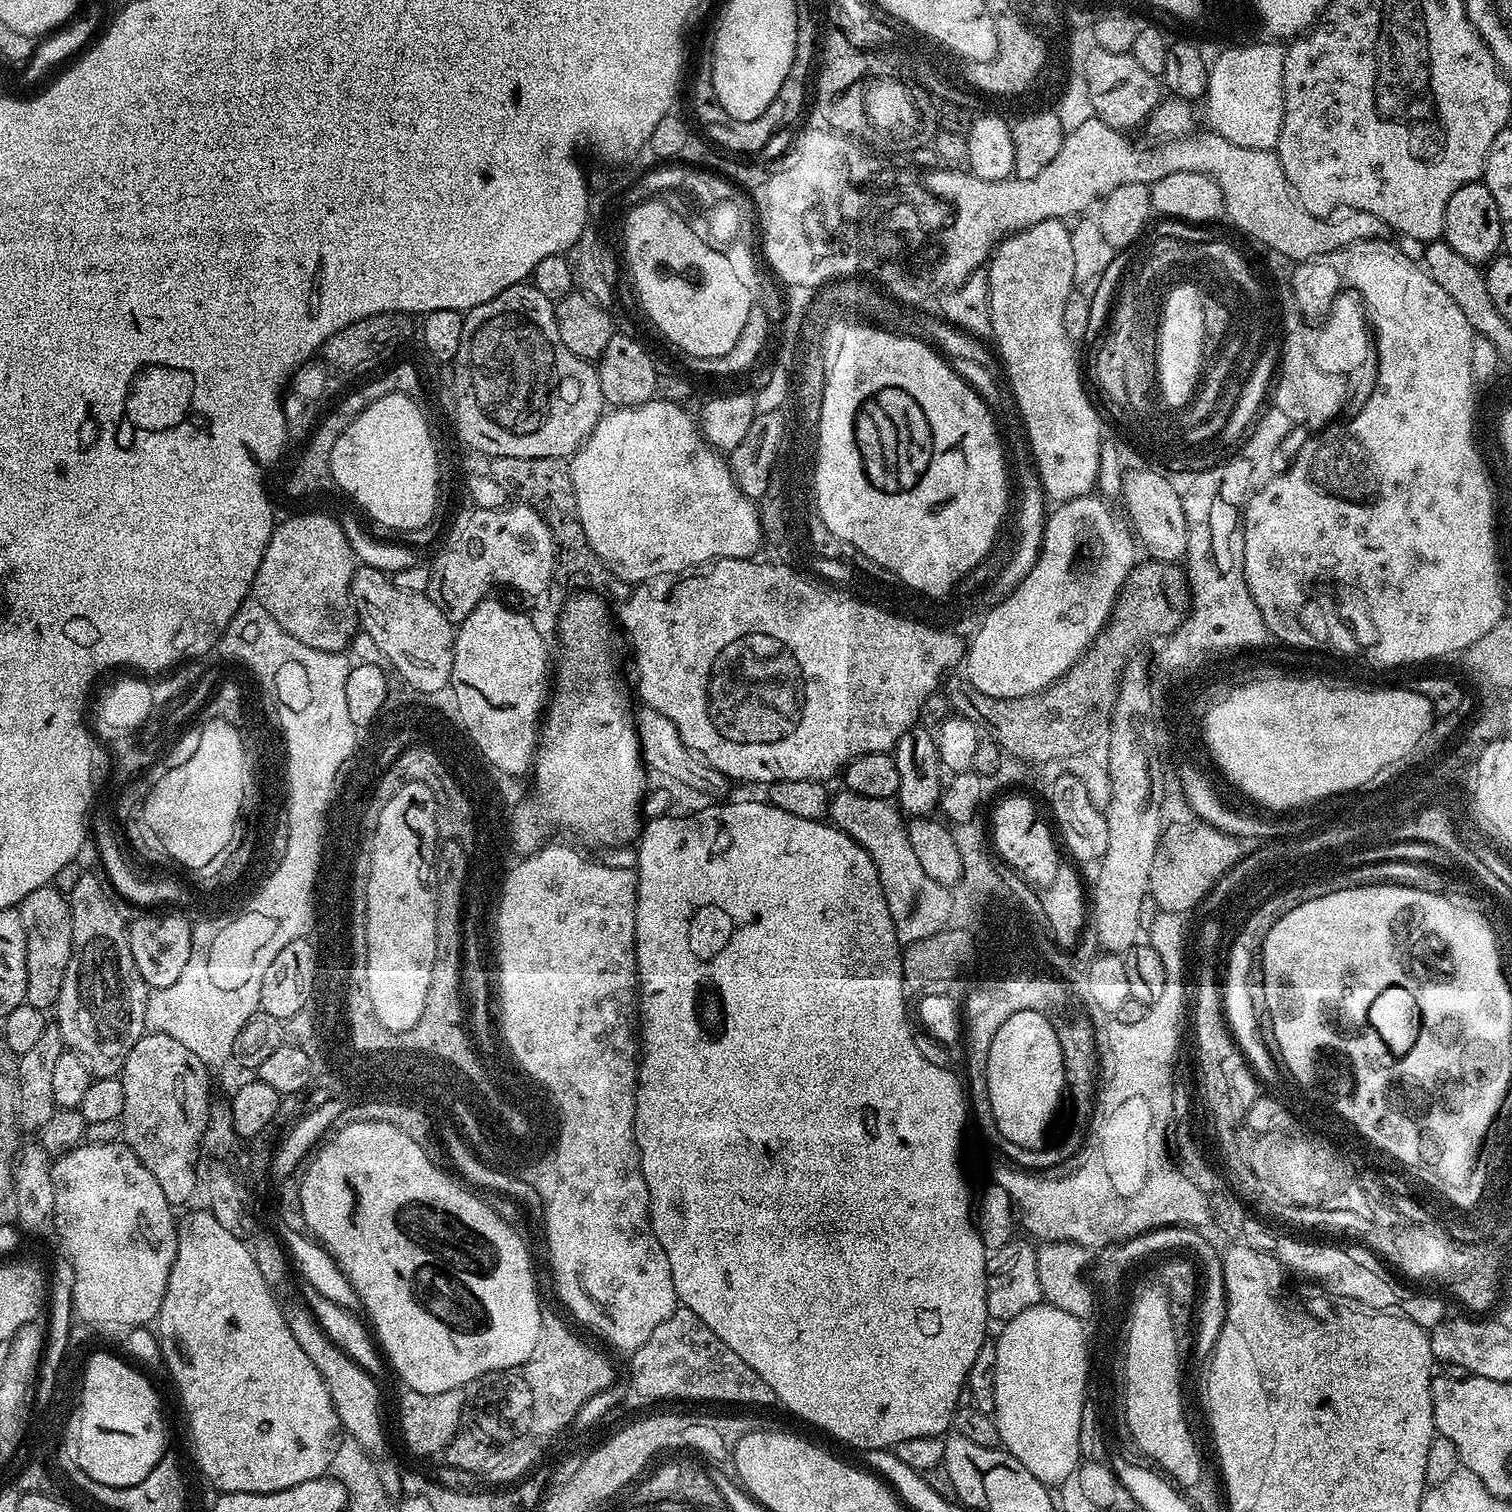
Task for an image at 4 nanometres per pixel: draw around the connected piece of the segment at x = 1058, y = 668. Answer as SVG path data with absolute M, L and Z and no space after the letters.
M1096 494L1079 496L1073 500L1066 500L1055 505L1051 509L1050 515L1044 521L1044 542L1040 545L1040 557L1034 562L1030 574L1022 578L1020 585L1010 594L1010 598L1002 600L1000 604L987 609L987 616L979 624L980 629L973 638L973 644L969 646L968 657L966 659L966 679L973 688L977 688L982 694L990 698L1022 698L1026 694L1035 694L1044 688L1048 688L1060 677L1065 676L1074 665L1080 661L1092 646L1092 641L1104 631L1107 623L1112 618L1112 610L1116 607L1116 601L1120 598L1120 592L1124 589L1124 583L1128 581L1128 576L1138 563L1136 548L1138 552L1138 541L1130 527L1129 521L1123 515L1115 516L1112 513L1113 506L1107 499Z

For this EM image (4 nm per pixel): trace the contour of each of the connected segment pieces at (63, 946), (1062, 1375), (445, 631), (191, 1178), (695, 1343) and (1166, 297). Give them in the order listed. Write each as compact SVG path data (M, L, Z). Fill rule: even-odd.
M45 886L26 894L18 907L22 926L26 930L26 1003L31 1008L55 1009L56 999L62 990L62 978L66 978L66 966L72 957L72 911L68 897L53 886Z
M1041 1302L1035 1304L1030 1310L1024 1310L1021 1314L1015 1315L1014 1318L1005 1321L1003 1328L998 1336L998 1340L994 1342L996 1352L996 1374L995 1374L995 1410L992 1413L993 1420L998 1426L999 1438L1001 1445L1005 1451L1011 1453L1012 1456L1018 1458L1018 1462L1030 1471L1039 1481L1049 1486L1055 1484L1061 1485L1075 1475L1081 1461L1080 1438L1081 1438L1081 1418L1083 1416L1083 1406L1086 1399L1086 1390L1090 1368L1088 1368L1088 1344L1086 1342L1086 1332L1084 1330L1085 1323L1078 1317L1060 1310L1048 1303Z
M365 566L357 567L355 574L352 576L352 596L366 596L366 606L370 606L370 604L382 604L380 606L380 618L378 618L378 612L376 612L376 622L390 622L390 640L394 640L392 644L402 644L400 646L400 650L398 650L398 658L406 658L404 662L406 662L406 668L404 668L404 664L402 664L402 670L406 670L406 674L402 674L407 676L408 680L412 681L410 678L410 672L418 672L418 670L438 670L438 672L442 672L446 679L451 681L452 678L452 663L454 662L454 650L452 647L454 646L454 642L456 641L456 633L454 631L454 625L450 623L450 621L446 618L446 614L442 614L442 610L438 610L438 606L434 606L434 602L430 602L430 598L423 592L411 592L410 590L398 590L398 586L394 586L394 582L392 581L391 575L387 572L380 572L378 569L368 568ZM418 664L442 664L442 666L432 666L432 668L420 668Z
M154 1031L141 1036L118 1076L126 1090L126 1106L120 1115L123 1143L158 1178L166 1202L173 1206L187 1205L196 1194L196 1163L202 1155L210 1097L208 1076L210 1070L198 1054Z
M683 1306L677 1307L676 1312L670 1314L666 1322L662 1322L662 1326L656 1327L654 1334L650 1334L650 1338L646 1338L646 1342L642 1342L642 1346L638 1346L635 1352L631 1353L630 1360L630 1377L641 1383L641 1392L647 1392L651 1396L709 1396L744 1401L770 1401L774 1394L774 1390L766 1386L765 1380L755 1370L750 1370L750 1366L746 1366L746 1362L742 1362L742 1358L738 1358L738 1354L734 1354L734 1350L730 1350L730 1346L726 1346L726 1342L722 1342L718 1334L714 1334L714 1330L710 1330L710 1326L706 1326L706 1322L698 1318L698 1314Z
M1196 286L1169 288L1162 297L1159 309L1158 339L1154 353L1154 379L1160 385L1160 393L1167 400L1183 402L1195 396L1202 380L1202 370L1206 355L1198 352L1202 343L1202 309L1196 297Z

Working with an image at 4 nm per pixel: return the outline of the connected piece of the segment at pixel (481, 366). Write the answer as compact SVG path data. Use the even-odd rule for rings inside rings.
M525 282L502 290L502 294L490 298L490 302L482 302L482 306L471 308L467 315L469 319L467 328L464 329L464 346L460 349L460 364L457 369L460 381L458 397L460 400L459 428L463 441L467 443L473 453L480 453L485 458L504 455L517 458L571 457L576 449L592 435L594 426L606 411L606 405L596 368L589 361L578 358L574 354L570 354L570 350L566 350L566 345L562 342L562 334L558 334L555 303L542 290L533 287L531 283Z

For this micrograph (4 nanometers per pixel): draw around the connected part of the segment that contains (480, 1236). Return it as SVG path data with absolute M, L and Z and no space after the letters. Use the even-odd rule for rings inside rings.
M363 1120L362 1122L348 1124L346 1127L339 1129L335 1134L337 1136L334 1137L320 1153L317 1154L316 1152L315 1155L311 1157L308 1169L304 1175L304 1181L300 1187L300 1201L302 1202L304 1222L307 1231L327 1249L329 1255L336 1261L337 1266L344 1272L345 1278L352 1284L353 1290L357 1292L357 1296L363 1304L363 1311L368 1311L368 1316L372 1319L372 1324L370 1322L371 1331L374 1333L375 1339L378 1341L387 1363L389 1365L392 1363L393 1366L400 1371L401 1378L405 1380L403 1383L407 1385L407 1387L413 1388L415 1391L420 1391L422 1394L442 1394L442 1390L454 1390L455 1388L464 1388L465 1386L471 1385L488 1372L497 1372L503 1368L518 1366L522 1362L526 1362L530 1358L530 1354L534 1354L534 1346L538 1346L538 1342L540 1341L542 1307L540 1308L540 1296L536 1293L536 1276L532 1273L532 1260L528 1257L528 1248L524 1245L523 1238L500 1217L501 1213L497 1211L496 1208L488 1212L488 1209L492 1207L491 1203L484 1208L485 1204L489 1202L488 1200L483 1202L483 1204L476 1204L476 1200L472 1200L472 1196L464 1196L464 1192L460 1192L460 1188L456 1188L456 1184L448 1184L448 1180L444 1180L444 1176L440 1176L440 1172L436 1172L436 1168L432 1168L432 1164L428 1164L428 1160L424 1160L424 1156L420 1156L420 1148L416 1148L416 1144L412 1144L412 1140L408 1140L406 1136L402 1134L401 1128L396 1128L393 1124L387 1124L386 1122L370 1122L369 1120ZM372 1208L380 1208L380 1220L376 1220L376 1212Z

